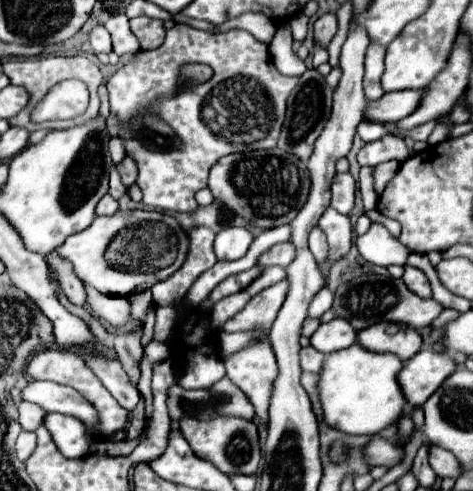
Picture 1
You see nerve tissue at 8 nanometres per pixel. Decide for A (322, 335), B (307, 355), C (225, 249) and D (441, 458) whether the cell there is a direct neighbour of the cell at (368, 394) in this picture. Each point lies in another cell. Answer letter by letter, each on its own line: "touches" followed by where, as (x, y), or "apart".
A: touches (341, 349)
B: touches (322, 364)
C: apart
D: apart

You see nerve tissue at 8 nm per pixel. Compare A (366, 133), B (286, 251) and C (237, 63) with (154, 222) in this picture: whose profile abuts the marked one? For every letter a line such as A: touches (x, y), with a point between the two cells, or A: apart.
A: apart
B: apart
C: touches (157, 209)

